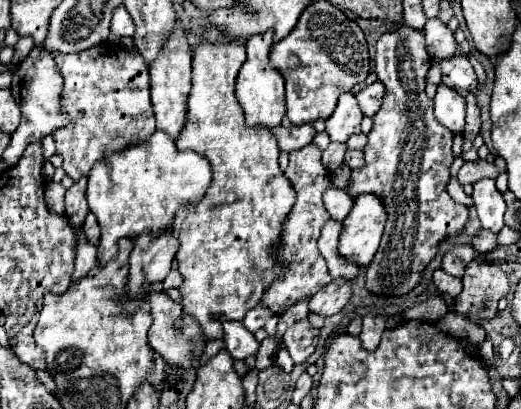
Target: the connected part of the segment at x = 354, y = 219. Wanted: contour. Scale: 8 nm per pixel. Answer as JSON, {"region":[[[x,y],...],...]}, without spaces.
{"region":[[[358,196],[344,220],[338,254],[356,266],[368,266],[378,250],[386,224],[386,210],[374,196]]]}

